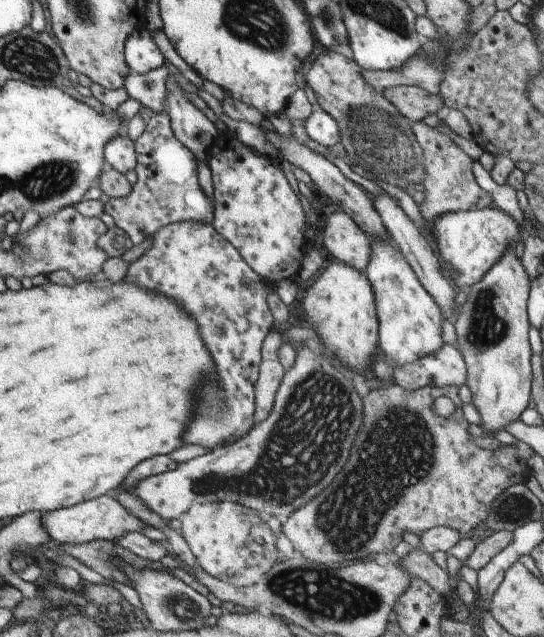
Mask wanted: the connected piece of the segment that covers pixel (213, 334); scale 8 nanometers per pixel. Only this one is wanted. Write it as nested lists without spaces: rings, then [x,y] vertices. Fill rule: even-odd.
[[[181,221],[161,227],[153,234],[152,245],[144,255],[136,258],[128,266],[126,276],[121,281],[131,281],[140,287],[171,296],[185,312],[189,312],[203,336],[203,344],[211,352],[217,368],[221,390],[215,384],[205,384],[199,390],[199,404],[192,411],[190,423],[182,434],[183,444],[201,445],[209,450],[241,438],[253,426],[254,390],[258,375],[260,346],[265,335],[274,327],[275,322],[265,303],[266,289],[258,274],[247,266],[239,253],[212,226],[199,221]]]

